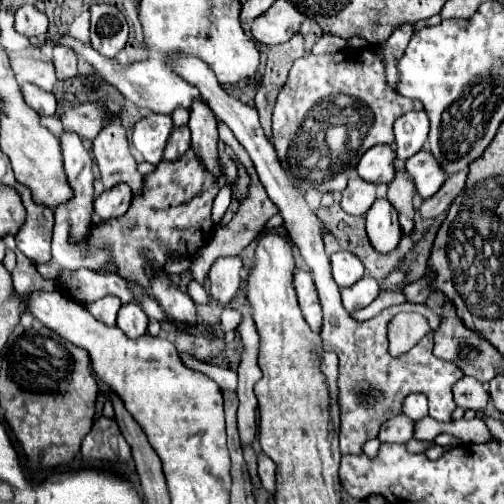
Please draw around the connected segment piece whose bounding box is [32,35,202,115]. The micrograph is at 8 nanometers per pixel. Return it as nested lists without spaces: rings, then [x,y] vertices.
[[[62,35],[62,37],[56,37],[56,39],[46,39],[46,37],[40,37],[40,39],[32,39],[32,45],[36,45],[38,49],[44,49],[44,47],[56,47],[56,45],[62,45],[62,47],[70,47],[82,61],[86,61],[94,75],[100,79],[100,81],[106,81],[110,85],[114,85],[130,103],[138,105],[138,107],[148,107],[150,111],[154,113],[166,113],[170,115],[178,105],[190,109],[190,103],[194,99],[202,99],[198,89],[188,85],[184,79],[180,79],[176,73],[172,73],[168,69],[168,65],[162,61],[160,55],[156,57],[150,57],[150,59],[144,59],[144,61],[136,61],[136,63],[128,63],[128,65],[122,65],[118,63],[116,59],[108,59],[104,55],[100,55],[90,43],[84,43],[80,39],[74,39],[70,35]]]

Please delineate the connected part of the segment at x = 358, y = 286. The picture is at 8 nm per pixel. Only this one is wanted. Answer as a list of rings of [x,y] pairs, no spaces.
[[[364,275],[354,285],[342,289],[342,303],[344,303],[348,313],[354,313],[354,311],[370,305],[378,297],[378,293],[380,293],[378,281],[374,277]]]

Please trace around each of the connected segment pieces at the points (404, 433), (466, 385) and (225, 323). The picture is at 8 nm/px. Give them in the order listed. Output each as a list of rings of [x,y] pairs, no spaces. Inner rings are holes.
[[[404,413],[390,417],[382,427],[380,427],[380,441],[382,443],[408,443],[414,435],[414,421],[406,417]]]
[[[462,377],[454,385],[454,401],[462,409],[482,411],[482,409],[486,409],[488,399],[490,399],[490,395],[488,395],[486,387],[480,381],[476,381],[474,377]]]
[[[228,309],[222,311],[222,319],[220,319],[220,331],[222,333],[234,331],[238,323],[240,323],[240,313],[238,311],[228,311]]]

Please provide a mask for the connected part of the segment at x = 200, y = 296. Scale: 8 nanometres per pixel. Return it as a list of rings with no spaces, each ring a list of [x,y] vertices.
[[[196,281],[188,283],[188,293],[190,293],[190,297],[192,297],[198,305],[210,305],[210,303],[212,303],[210,295],[208,295]]]

